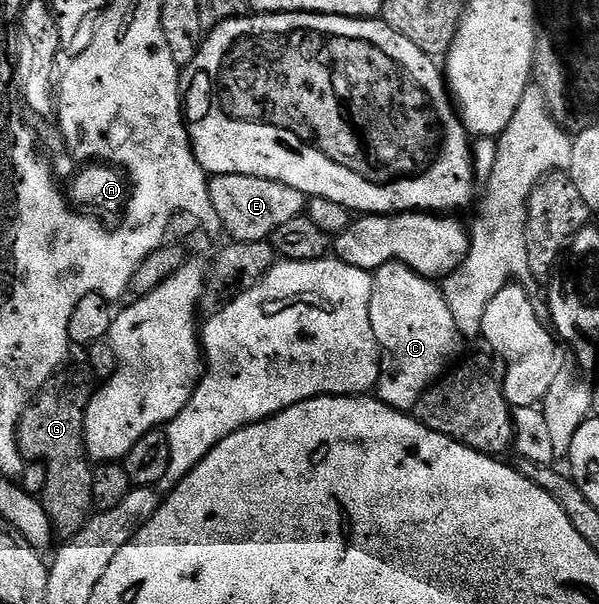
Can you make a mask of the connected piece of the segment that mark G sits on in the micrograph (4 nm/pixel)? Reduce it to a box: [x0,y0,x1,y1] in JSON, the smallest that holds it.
[18,370,95,537]

